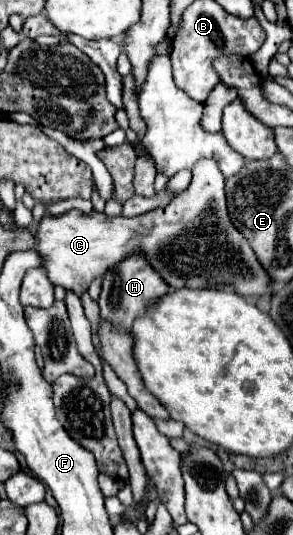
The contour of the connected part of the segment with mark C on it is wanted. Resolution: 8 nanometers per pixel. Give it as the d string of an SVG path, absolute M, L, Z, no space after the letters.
M199 160L189 188L167 206L125 218L71 210L59 218L45 216L35 232L37 252L55 286L83 294L95 278L131 254L143 254L171 288L231 288L241 296L273 296L271 276L259 266L247 238L235 230L225 202L225 180L213 160Z

